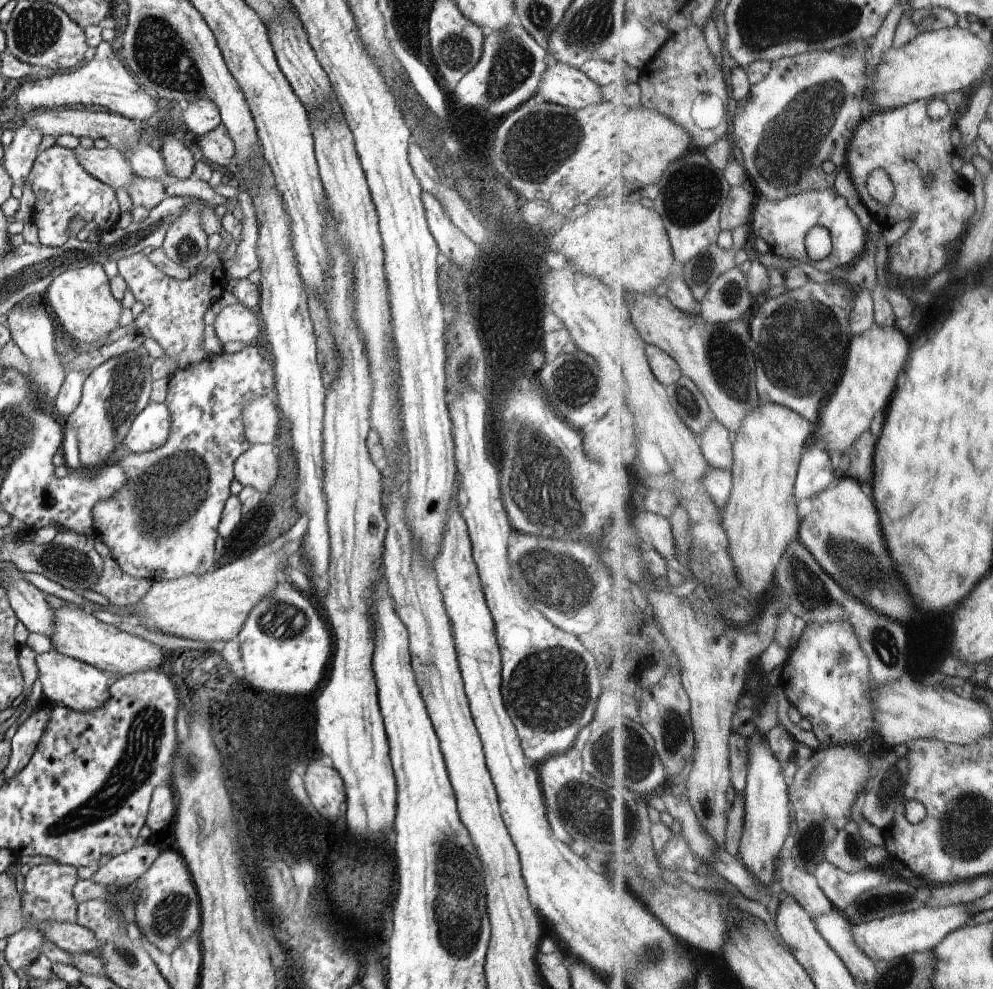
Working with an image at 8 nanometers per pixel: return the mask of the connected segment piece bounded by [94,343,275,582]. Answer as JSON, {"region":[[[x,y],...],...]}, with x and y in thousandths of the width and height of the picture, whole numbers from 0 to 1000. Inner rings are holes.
{"region":[[[257,348],[247,349],[242,356],[236,358],[220,357],[201,365],[199,368],[189,368],[184,373],[177,373],[176,377],[169,382],[168,395],[165,408],[169,412],[172,419],[172,438],[169,445],[158,454],[146,458],[133,458],[129,461],[124,461],[121,466],[116,463],[116,469],[125,472],[131,480],[132,486],[119,498],[111,503],[111,506],[100,509],[96,513],[96,533],[100,538],[98,544],[102,544],[105,550],[108,550],[115,560],[116,567],[124,576],[126,581],[132,583],[145,583],[153,585],[155,588],[172,587],[191,581],[204,581],[211,578],[217,570],[216,552],[220,546],[219,534],[225,519],[226,511],[232,503],[232,489],[235,485],[235,471],[238,464],[245,460],[253,450],[247,440],[247,429],[245,428],[245,410],[248,404],[252,404],[258,398],[272,398],[277,397],[277,374],[270,364],[266,364],[260,356]]]}

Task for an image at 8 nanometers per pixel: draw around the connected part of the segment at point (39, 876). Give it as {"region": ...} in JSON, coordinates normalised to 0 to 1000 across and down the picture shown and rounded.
{"region":[[[43,874],[43,875],[37,875],[33,876],[28,884],[25,886],[25,894],[24,899],[19,902],[20,910],[21,910],[21,916],[23,923],[28,929],[37,930],[38,933],[42,932],[48,932],[49,930],[54,933],[77,933],[78,932],[78,920],[80,917],[80,914],[77,912],[76,906],[74,905],[74,898],[77,896],[77,893],[80,891],[79,884],[77,883],[78,878],[73,875],[59,875],[59,874]]]}

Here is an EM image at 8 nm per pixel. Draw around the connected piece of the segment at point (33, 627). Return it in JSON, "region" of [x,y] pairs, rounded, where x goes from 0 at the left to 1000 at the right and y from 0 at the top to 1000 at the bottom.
{"region":[[[6,573],[1,575],[4,577],[4,585],[2,593],[6,596],[7,604],[17,627],[22,629],[30,640],[40,640],[48,645],[53,638],[53,617],[44,606],[43,599],[40,598],[32,588],[29,588],[24,579],[17,573]]]}

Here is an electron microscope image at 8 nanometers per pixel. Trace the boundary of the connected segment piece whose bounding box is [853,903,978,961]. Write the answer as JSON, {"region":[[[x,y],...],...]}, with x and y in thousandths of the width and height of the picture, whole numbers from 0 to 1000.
{"region":[[[969,913],[956,917],[936,917],[898,925],[891,929],[882,929],[875,933],[860,935],[863,954],[883,972],[898,971],[919,963],[934,962],[946,958],[961,941],[969,939],[972,934],[984,925],[978,914]]]}

